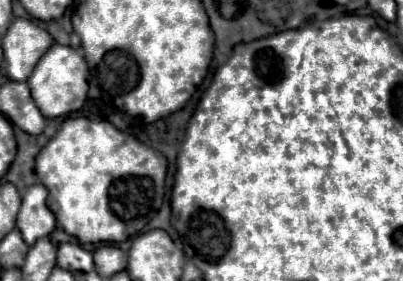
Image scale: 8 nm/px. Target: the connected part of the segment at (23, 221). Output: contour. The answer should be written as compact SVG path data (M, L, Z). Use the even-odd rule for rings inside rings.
M40 183L32 185L22 197L22 207L18 211L16 227L20 229L28 245L34 245L36 239L46 237L56 229L56 219L48 209L46 199L48 199L48 191Z

